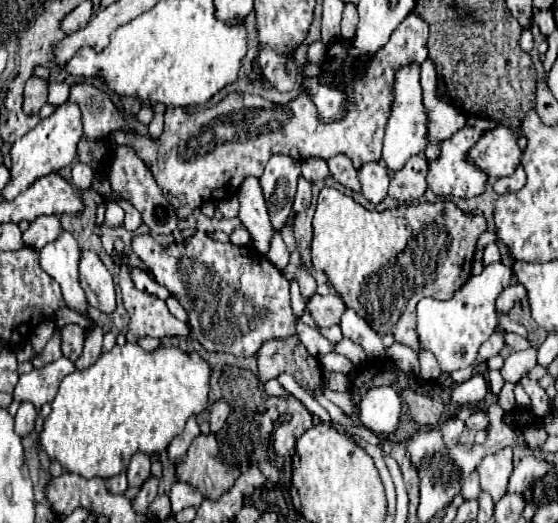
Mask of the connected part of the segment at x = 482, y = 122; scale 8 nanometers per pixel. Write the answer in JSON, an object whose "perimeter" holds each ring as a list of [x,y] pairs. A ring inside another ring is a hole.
{"perimeter":[[[467,116],[465,126],[459,132],[455,132],[451,138],[441,142],[441,154],[435,160],[427,160],[427,164],[429,164],[427,188],[441,198],[475,198],[475,196],[481,196],[485,192],[489,176],[479,166],[467,162],[469,160],[469,148],[475,146],[479,142],[479,138],[495,126],[497,126],[497,122],[493,118]]]}

